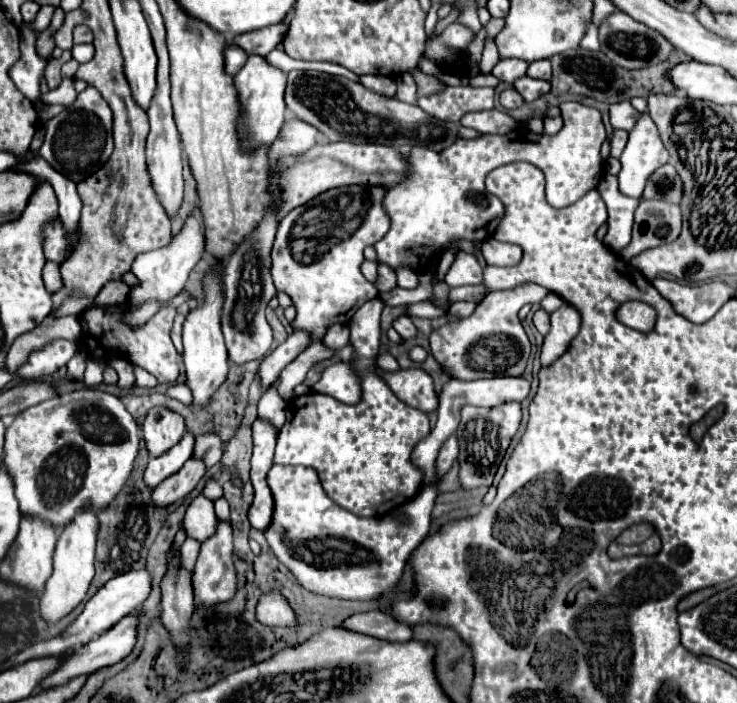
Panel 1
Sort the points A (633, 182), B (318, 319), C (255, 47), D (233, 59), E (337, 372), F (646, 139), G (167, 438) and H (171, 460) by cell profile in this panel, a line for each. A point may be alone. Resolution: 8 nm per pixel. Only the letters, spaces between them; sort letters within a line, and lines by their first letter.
A F
B
C
D
E
G
H

